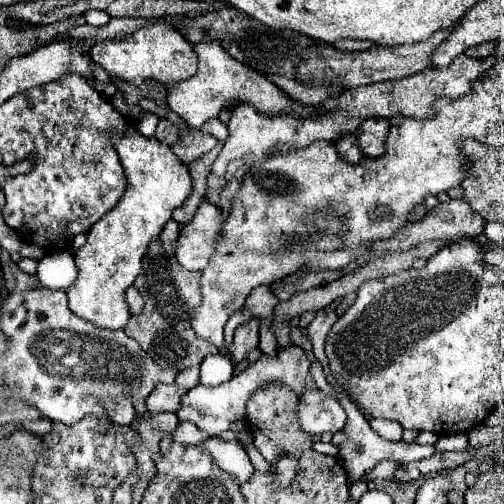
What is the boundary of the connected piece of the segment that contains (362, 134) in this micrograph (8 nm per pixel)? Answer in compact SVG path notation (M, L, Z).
M366 119L364 125L360 125L358 131L354 133L358 137L362 153L368 157L382 157L388 129L390 129L388 119Z

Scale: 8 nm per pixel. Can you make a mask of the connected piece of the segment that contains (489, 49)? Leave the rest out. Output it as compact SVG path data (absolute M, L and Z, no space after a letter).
M486 41L486 43L480 43L480 45L476 45L476 47L468 47L464 53L466 53L468 57L484 59L484 57L488 57L488 55L494 53L494 47L496 47L494 41Z

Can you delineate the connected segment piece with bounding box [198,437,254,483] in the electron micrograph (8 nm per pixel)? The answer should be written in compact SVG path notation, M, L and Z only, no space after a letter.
M208 437L206 441L198 443L198 447L212 453L212 459L240 483L244 483L254 471L244 447L238 441L222 441L220 437Z

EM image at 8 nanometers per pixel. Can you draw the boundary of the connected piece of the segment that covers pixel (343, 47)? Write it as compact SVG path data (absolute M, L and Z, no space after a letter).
M344 39L344 41L336 41L332 47L340 49L340 51L366 51L366 49L372 49L374 43L372 43L372 41L354 41L354 39Z

